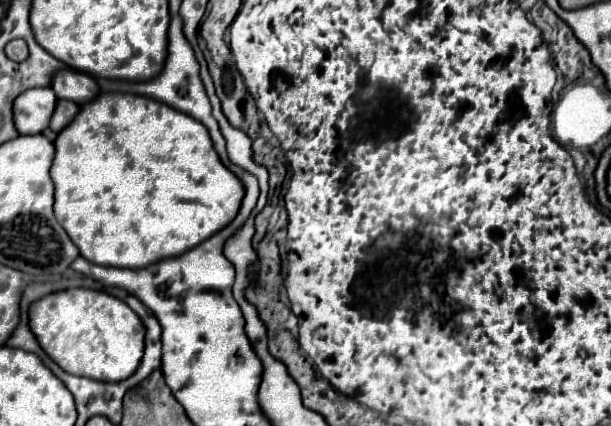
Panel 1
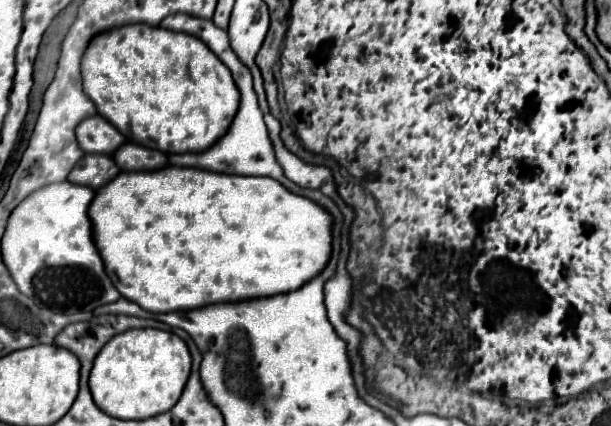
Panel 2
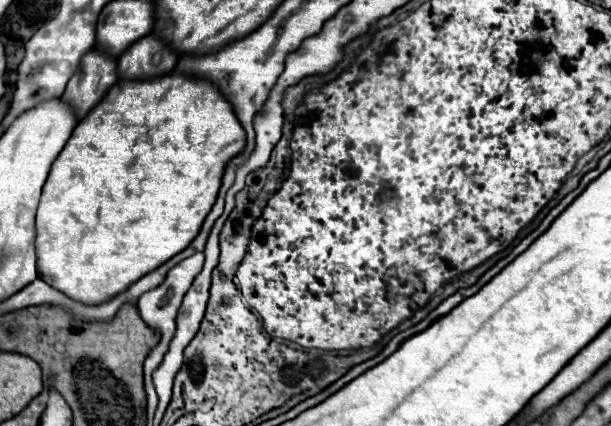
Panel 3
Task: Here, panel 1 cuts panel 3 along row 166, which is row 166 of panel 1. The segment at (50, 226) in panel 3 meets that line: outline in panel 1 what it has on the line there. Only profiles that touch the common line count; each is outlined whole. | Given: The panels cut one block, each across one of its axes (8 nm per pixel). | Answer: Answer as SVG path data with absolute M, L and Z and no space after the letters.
M100 92L98 100L90 100L90 104L82 104L80 108L82 108L82 112L78 112L78 116L74 116L74 124L70 124L70 128L64 128L58 134L58 138L54 140L56 154L54 154L54 162L50 168L50 176L52 176L54 188L56 188L56 194L54 194L56 218L86 260L100 264L100 266L146 268L150 264L156 264L162 258L178 256L178 254L198 246L200 242L210 238L214 232L218 232L226 224L230 224L230 220L234 220L234 216L240 208L242 196L244 196L244 186L218 160L216 150L214 150L212 140L210 140L210 134L208 134L204 124L200 124L198 120L194 120L192 116L188 116L184 112L178 112L178 110L166 106L164 102L158 102L158 100L146 98L146 96L138 96L138 94L124 94L124 92Z

